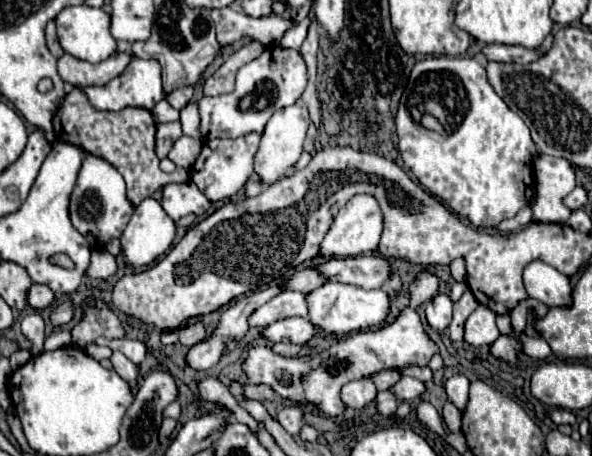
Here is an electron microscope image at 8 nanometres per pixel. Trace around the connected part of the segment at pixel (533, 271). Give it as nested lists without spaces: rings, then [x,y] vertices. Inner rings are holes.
[[[535,260],[523,270],[523,284],[531,298],[547,306],[567,306],[571,304],[571,284],[565,274],[553,266]]]

